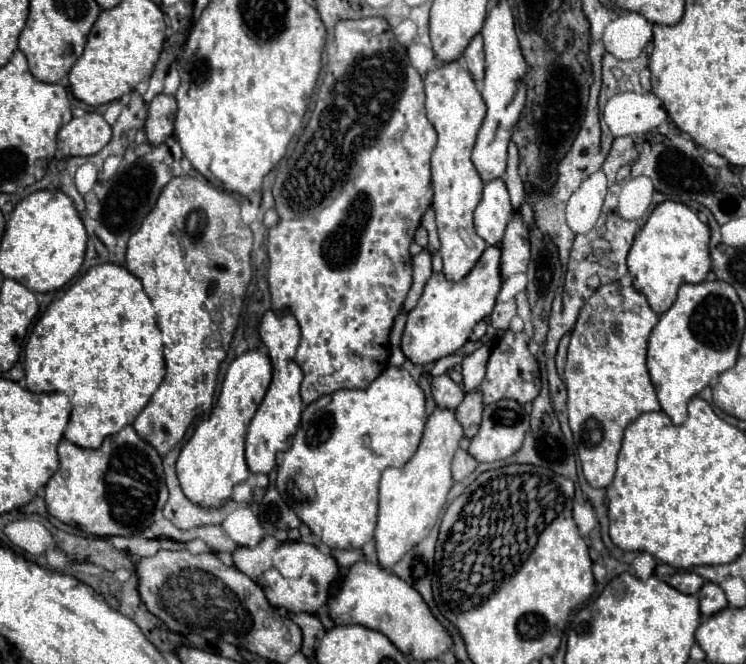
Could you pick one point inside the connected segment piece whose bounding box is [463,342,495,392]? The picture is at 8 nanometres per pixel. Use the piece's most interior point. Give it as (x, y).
(474, 365)

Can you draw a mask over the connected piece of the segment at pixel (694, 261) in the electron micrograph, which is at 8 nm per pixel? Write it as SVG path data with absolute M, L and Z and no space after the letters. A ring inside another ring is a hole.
M665 200L645 222L627 256L633 286L647 296L655 314L663 314L677 298L679 284L703 282L711 270L709 226L697 218L685 204Z

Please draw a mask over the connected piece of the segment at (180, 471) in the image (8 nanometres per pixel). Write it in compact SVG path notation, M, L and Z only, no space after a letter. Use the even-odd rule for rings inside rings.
M257 350L243 352L229 364L215 408L197 426L177 458L177 478L183 494L197 506L221 506L231 498L233 486L247 482L245 432L271 384L271 360Z

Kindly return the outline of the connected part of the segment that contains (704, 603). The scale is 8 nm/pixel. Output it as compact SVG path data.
M705 582L705 586L697 592L697 598L701 604L701 614L705 614L705 616L711 616L711 614L715 614L727 606L725 592L715 582Z

